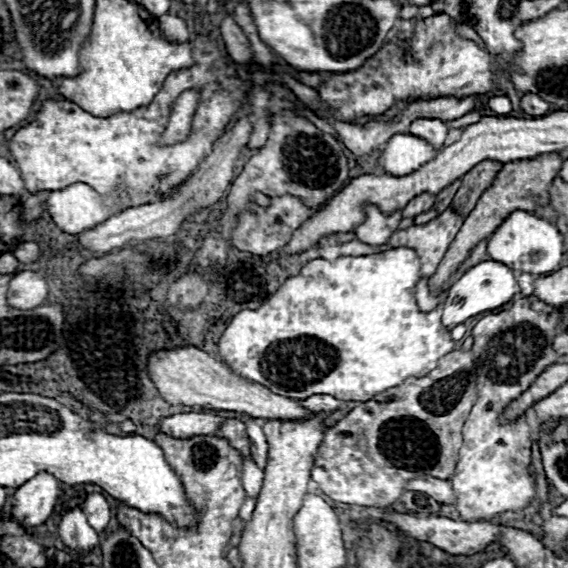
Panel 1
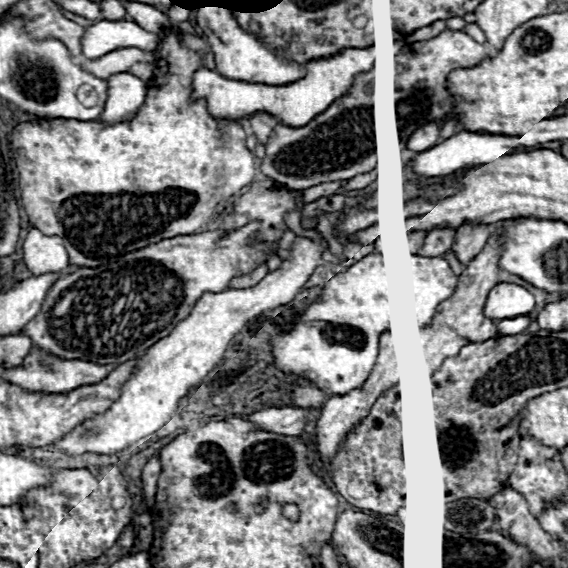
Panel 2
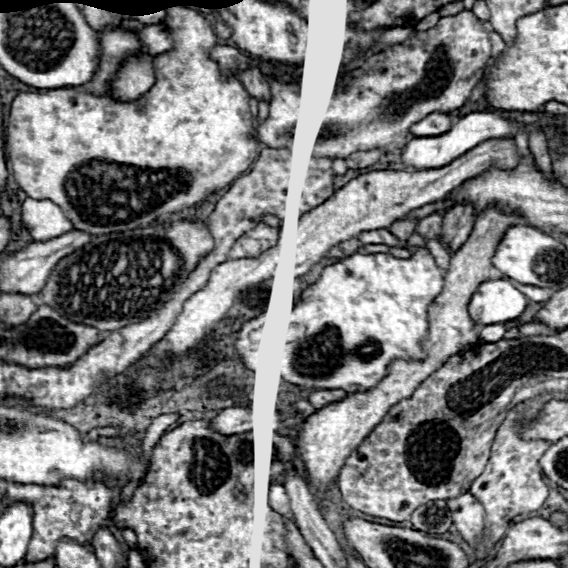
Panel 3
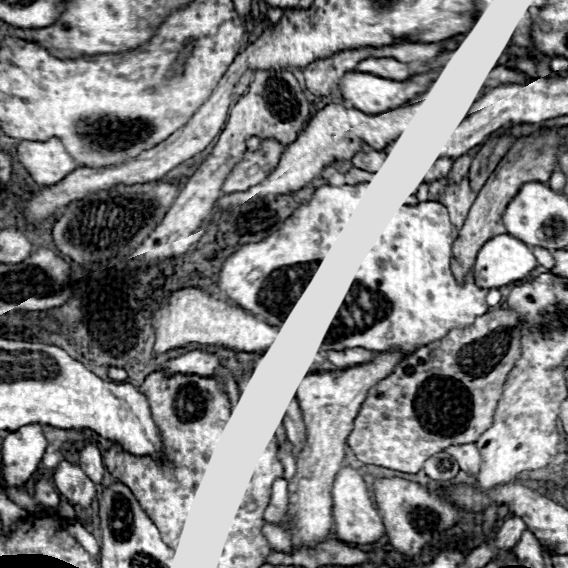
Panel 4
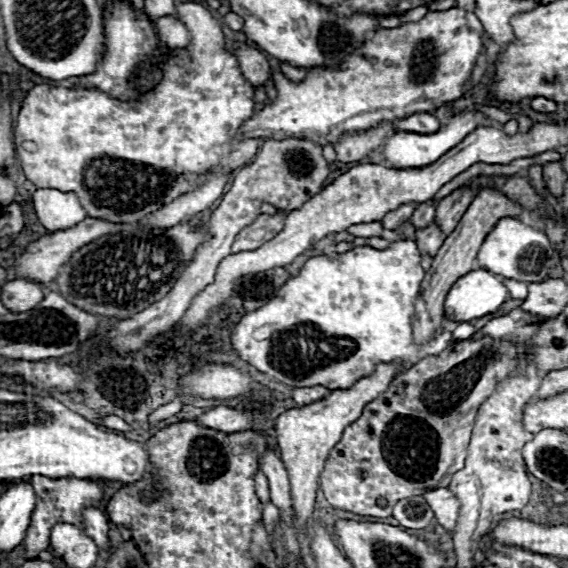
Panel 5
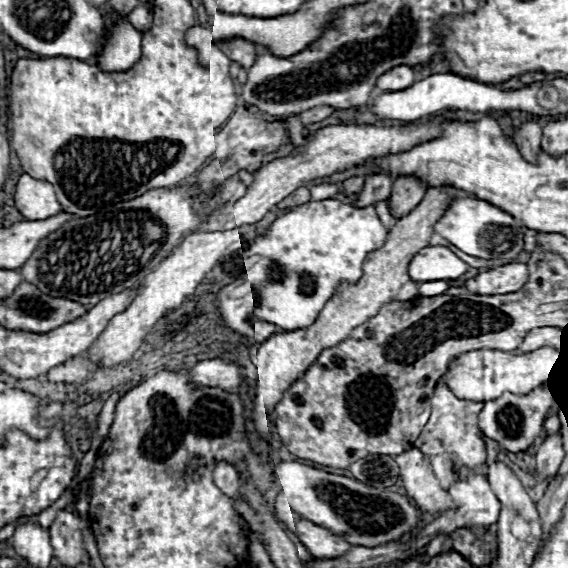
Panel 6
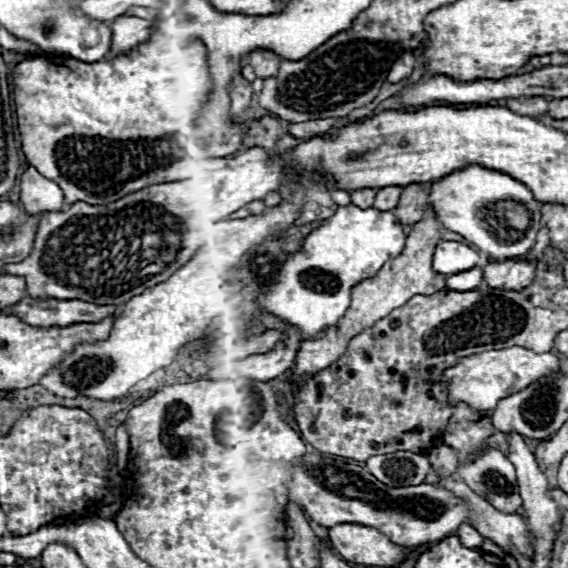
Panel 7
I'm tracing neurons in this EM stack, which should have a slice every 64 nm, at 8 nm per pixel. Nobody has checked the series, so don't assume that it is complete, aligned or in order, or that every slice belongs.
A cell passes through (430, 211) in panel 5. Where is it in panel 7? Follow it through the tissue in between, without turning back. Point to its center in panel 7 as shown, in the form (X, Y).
(386, 199)

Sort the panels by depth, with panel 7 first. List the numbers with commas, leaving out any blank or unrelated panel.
7, 2, 6, 3, 5, 4, 1

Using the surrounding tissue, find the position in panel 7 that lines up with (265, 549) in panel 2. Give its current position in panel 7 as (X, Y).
(235, 510)

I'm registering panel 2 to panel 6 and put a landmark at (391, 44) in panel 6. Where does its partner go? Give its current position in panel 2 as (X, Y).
(414, 108)

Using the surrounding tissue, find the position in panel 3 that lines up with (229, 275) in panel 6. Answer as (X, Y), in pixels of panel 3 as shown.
(256, 313)

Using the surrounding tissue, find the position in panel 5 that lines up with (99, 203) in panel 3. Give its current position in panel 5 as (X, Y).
(107, 195)

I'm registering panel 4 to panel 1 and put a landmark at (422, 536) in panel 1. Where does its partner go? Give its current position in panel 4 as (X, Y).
(444, 496)

